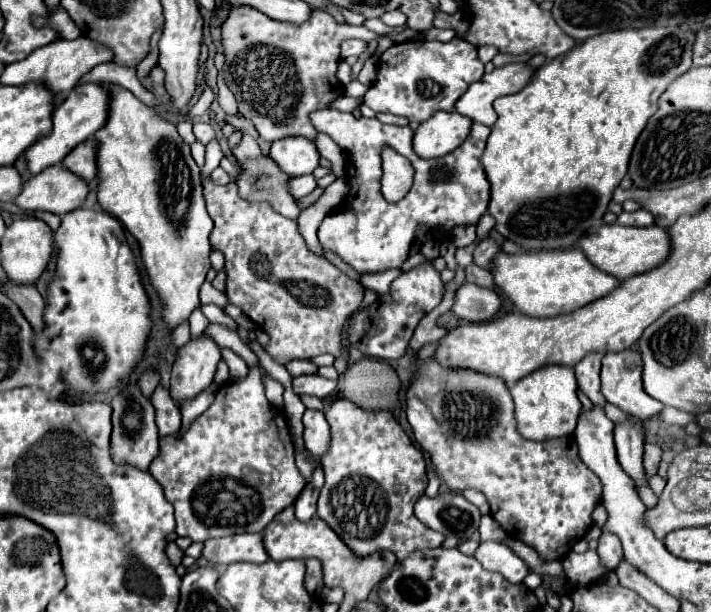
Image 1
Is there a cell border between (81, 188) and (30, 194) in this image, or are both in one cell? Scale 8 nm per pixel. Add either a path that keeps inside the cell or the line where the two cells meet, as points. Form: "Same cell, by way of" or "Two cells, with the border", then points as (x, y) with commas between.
Same cell, by way of (56, 178)

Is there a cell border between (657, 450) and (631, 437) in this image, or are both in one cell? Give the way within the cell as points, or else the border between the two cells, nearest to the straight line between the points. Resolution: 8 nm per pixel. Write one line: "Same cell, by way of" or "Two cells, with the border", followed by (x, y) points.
Two cells, with the border (646, 442), (644, 444), (643, 465), (645, 466), (645, 471), (647, 472), (649, 478)

